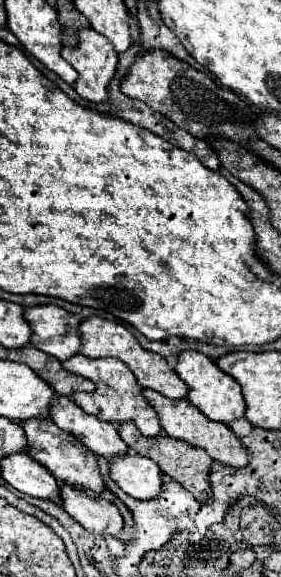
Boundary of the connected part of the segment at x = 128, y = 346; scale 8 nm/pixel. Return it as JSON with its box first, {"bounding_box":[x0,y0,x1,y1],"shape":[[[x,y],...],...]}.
{"bounding_box":[81,316,187,398],"shape":[[[89,316],[81,322],[81,354],[87,358],[107,358],[107,356],[117,358],[129,366],[129,370],[135,374],[137,382],[143,388],[157,390],[159,394],[163,394],[167,398],[185,398],[187,388],[181,382],[181,378],[173,372],[173,368],[169,368],[165,358],[159,354],[143,350],[137,344],[137,340],[133,338],[133,334],[125,326],[121,326],[113,320],[107,320],[101,316]]]}

